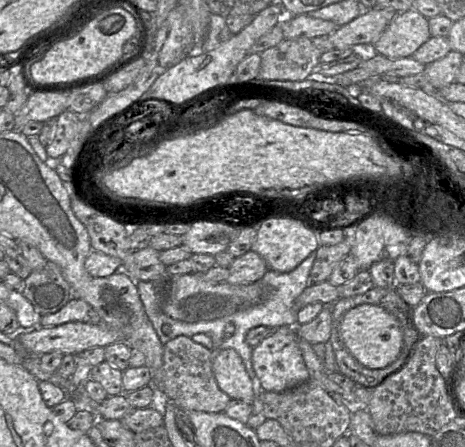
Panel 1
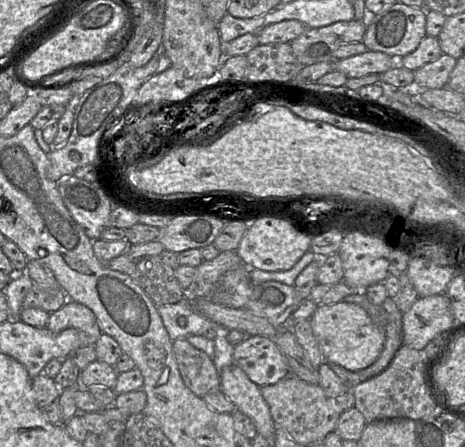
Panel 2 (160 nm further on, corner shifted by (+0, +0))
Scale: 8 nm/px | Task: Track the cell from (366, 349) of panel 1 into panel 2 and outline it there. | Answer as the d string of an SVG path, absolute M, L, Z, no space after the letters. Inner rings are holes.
M340 301L318 306L310 318L314 335L322 352L323 361L338 364L348 371L359 371L372 365L382 353L385 333L357 304Z

